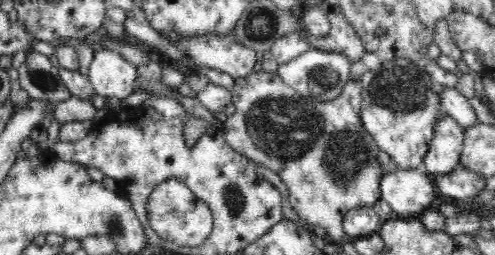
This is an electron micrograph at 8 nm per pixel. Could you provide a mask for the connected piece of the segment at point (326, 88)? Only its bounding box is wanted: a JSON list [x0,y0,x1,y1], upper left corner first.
[277,46,353,101]

